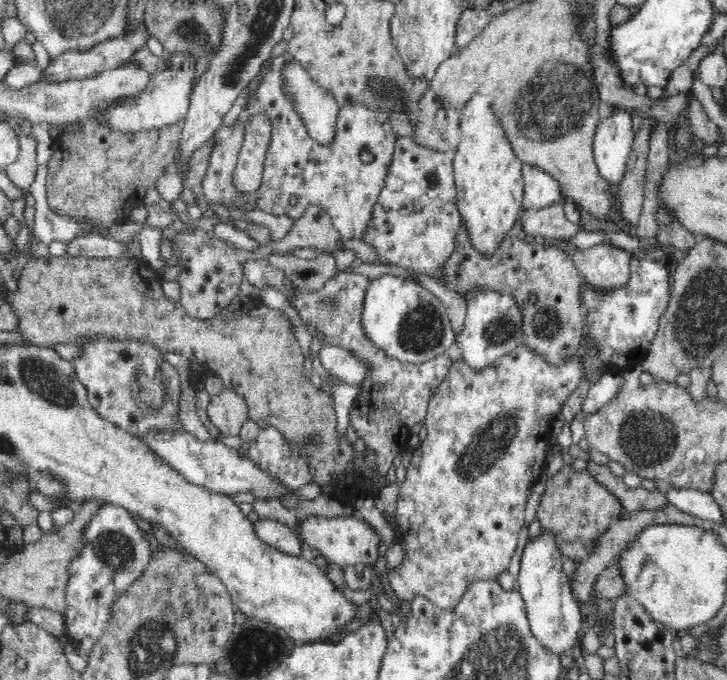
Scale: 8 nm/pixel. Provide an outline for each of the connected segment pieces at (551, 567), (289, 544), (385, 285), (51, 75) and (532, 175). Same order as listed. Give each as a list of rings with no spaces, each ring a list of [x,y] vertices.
[[[542,534],[534,542],[526,544],[518,576],[518,588],[525,604],[530,631],[550,653],[559,658],[570,653],[570,649],[584,632],[582,629],[584,613],[570,588],[569,576],[564,572],[562,559],[557,541],[550,534]]]
[[[255,519],[253,527],[263,543],[285,552],[288,556],[302,556],[302,542],[288,526],[272,519]]]
[[[380,276],[370,281],[363,297],[362,326],[368,339],[390,359],[420,364],[446,353],[455,342],[446,306],[411,279]]]
[[[140,20],[134,30],[129,30],[126,34],[105,40],[103,43],[94,45],[94,48],[86,51],[68,51],[60,56],[51,57],[48,68],[43,72],[43,82],[57,83],[67,80],[84,80],[98,73],[120,68],[124,62],[130,60],[131,56],[139,50],[146,49],[147,41],[152,37],[147,31],[146,23]]]
[[[523,164],[521,174],[524,182],[523,210],[550,208],[550,204],[558,204],[565,199],[558,181],[537,165]]]

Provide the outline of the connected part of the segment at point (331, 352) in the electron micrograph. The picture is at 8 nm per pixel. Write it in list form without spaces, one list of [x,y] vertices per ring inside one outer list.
[[[324,345],[318,351],[317,359],[328,373],[348,384],[358,384],[366,376],[362,361],[340,347]]]

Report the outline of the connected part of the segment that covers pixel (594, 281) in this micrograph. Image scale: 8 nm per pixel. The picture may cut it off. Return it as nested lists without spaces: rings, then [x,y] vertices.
[[[598,244],[582,251],[580,270],[582,279],[594,288],[620,288],[630,280],[630,261],[633,253],[624,252],[611,244]]]

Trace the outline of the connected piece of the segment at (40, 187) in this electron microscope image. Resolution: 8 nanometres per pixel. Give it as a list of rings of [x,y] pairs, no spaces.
[[[49,162],[37,166],[35,182],[29,187],[29,195],[35,199],[34,226],[31,232],[36,241],[46,245],[51,242],[70,244],[78,238],[90,238],[98,235],[104,227],[94,225],[92,222],[76,221],[73,217],[57,216],[47,204],[46,176],[48,176]]]

